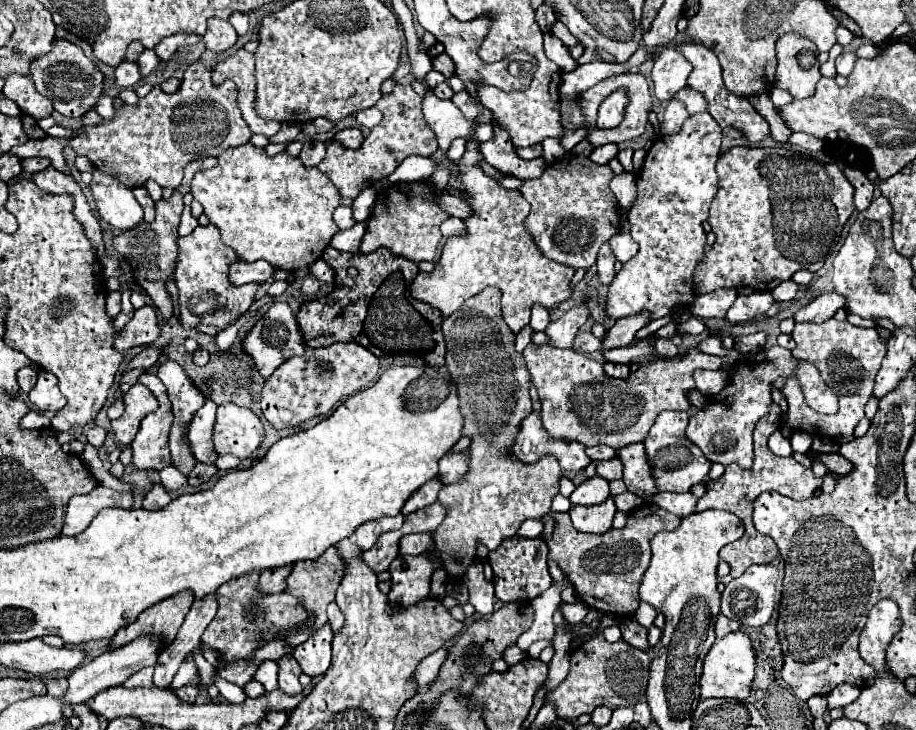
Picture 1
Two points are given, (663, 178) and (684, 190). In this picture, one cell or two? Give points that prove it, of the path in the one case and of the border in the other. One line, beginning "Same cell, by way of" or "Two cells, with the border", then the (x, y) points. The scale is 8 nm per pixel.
Same cell, by way of (682, 186)

